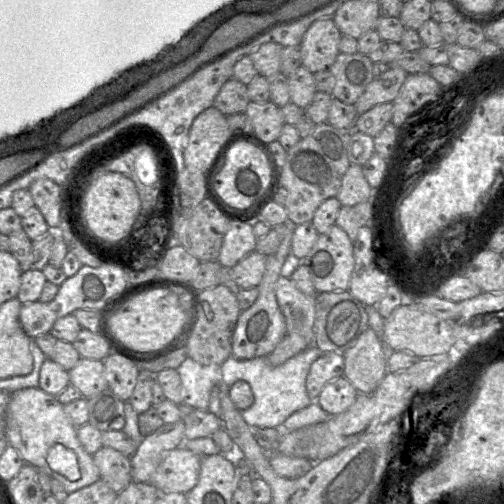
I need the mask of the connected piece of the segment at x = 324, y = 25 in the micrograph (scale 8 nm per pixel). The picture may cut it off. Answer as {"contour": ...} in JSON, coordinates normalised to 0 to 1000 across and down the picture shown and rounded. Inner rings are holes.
{"contour":[[[659,38],[625,42],[593,91],[597,129],[619,147],[655,139],[675,105],[679,71]]]}

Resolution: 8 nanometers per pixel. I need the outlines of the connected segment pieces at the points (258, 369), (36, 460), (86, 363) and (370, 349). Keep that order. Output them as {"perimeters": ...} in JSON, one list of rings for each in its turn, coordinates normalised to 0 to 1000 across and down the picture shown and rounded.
{"perimeters":[[[[621,683],[554,726],[540,726],[530,706],[502,712],[456,706],[438,724],[440,764],[452,772],[472,754],[488,756],[500,772],[504,798],[494,810],[476,815],[484,835],[496,847],[552,849],[583,817],[617,802],[607,774],[607,748],[619,720],[639,702]]],[[[77,768],[50,770],[20,784],[12,812],[10,871],[30,889],[50,921],[85,933],[101,950],[117,954],[133,980],[181,962],[198,950],[198,937],[159,879],[153,849],[127,817],[113,786]]],[[[163,710],[135,736],[139,764],[159,776],[165,790],[179,790],[214,770],[204,714]]],[[[726,653],[706,683],[681,702],[683,748],[712,782],[738,780],[768,736],[772,696],[740,653]]]]}

